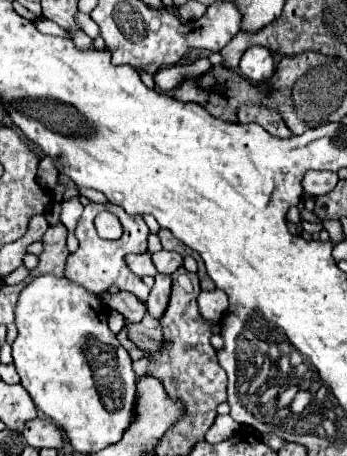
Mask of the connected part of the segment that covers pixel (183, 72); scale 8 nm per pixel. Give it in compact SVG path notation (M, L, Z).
M171 66L171 68L161 68L153 80L155 80L155 86L161 90L161 92L173 92L191 72L187 72L189 68L185 66Z

